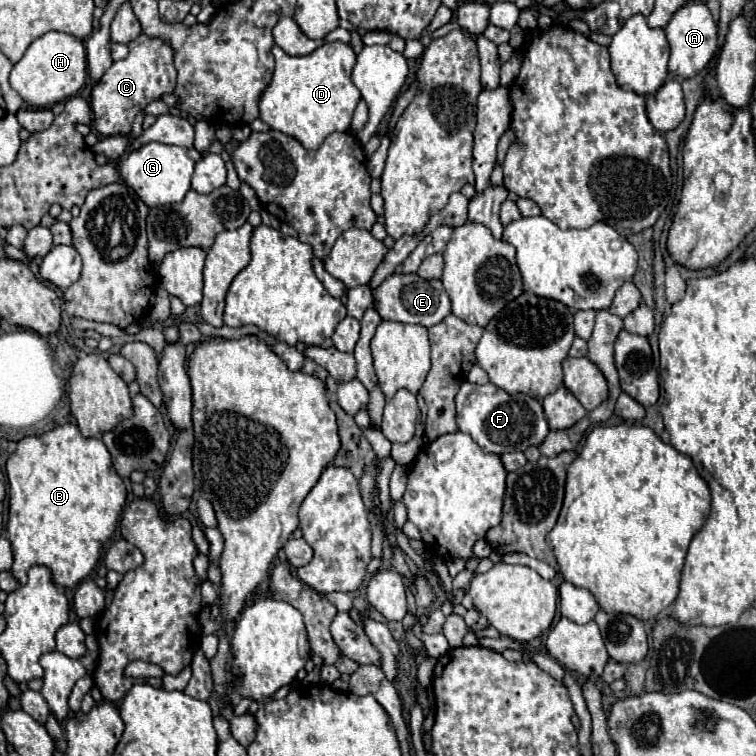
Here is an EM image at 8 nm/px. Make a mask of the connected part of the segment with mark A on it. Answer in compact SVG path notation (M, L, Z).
M686 2L674 18L666 26L666 38L670 44L670 62L668 62L668 74L670 78L684 80L696 76L700 70L706 68L706 64L712 60L716 48L718 48L718 34L716 24L712 20L712 14L708 12L706 4L702 2Z

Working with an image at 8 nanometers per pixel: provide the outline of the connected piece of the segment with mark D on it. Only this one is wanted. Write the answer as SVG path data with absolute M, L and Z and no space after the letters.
M326 42L306 56L290 56L280 46L274 46L272 54L276 60L276 68L272 82L260 96L260 118L272 130L280 130L292 138L298 138L298 142L302 142L302 146L308 150L318 150L326 136L332 132L346 132L350 128L356 104L360 102L360 90L352 82L352 68L356 58L354 50L344 42Z

